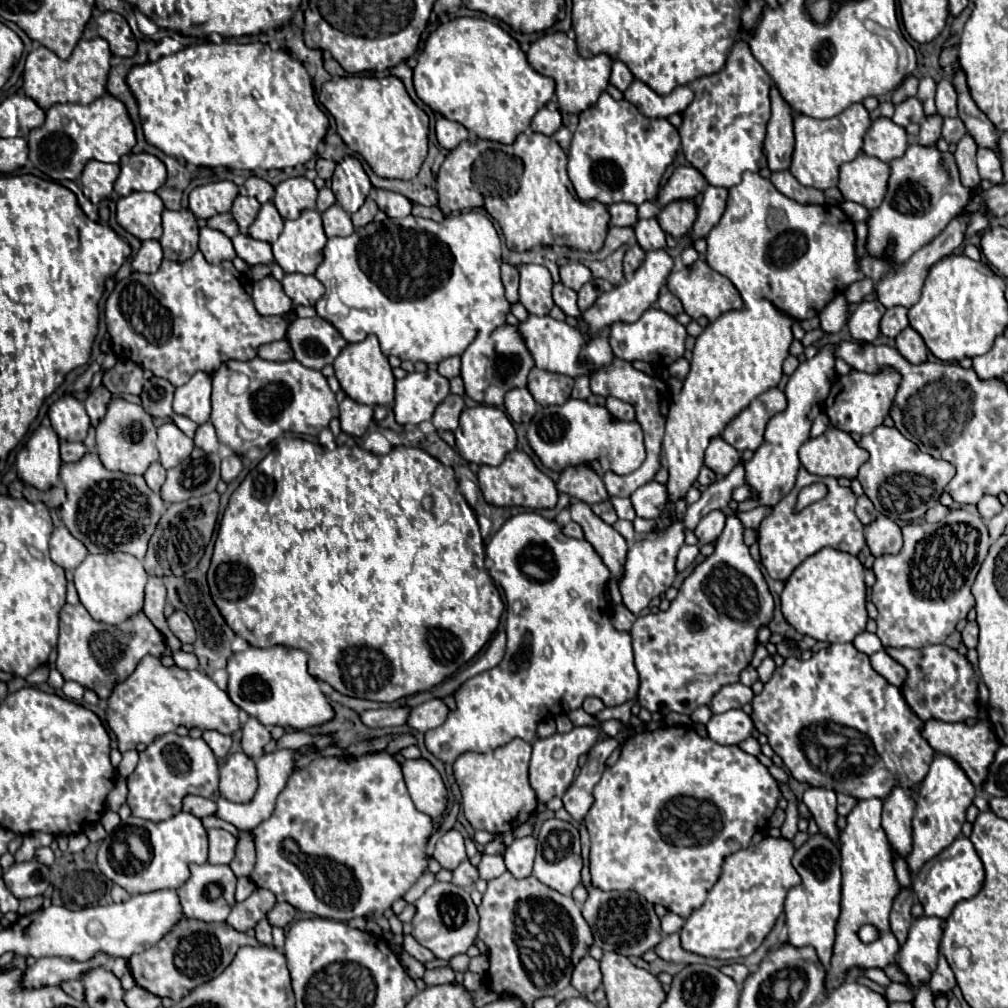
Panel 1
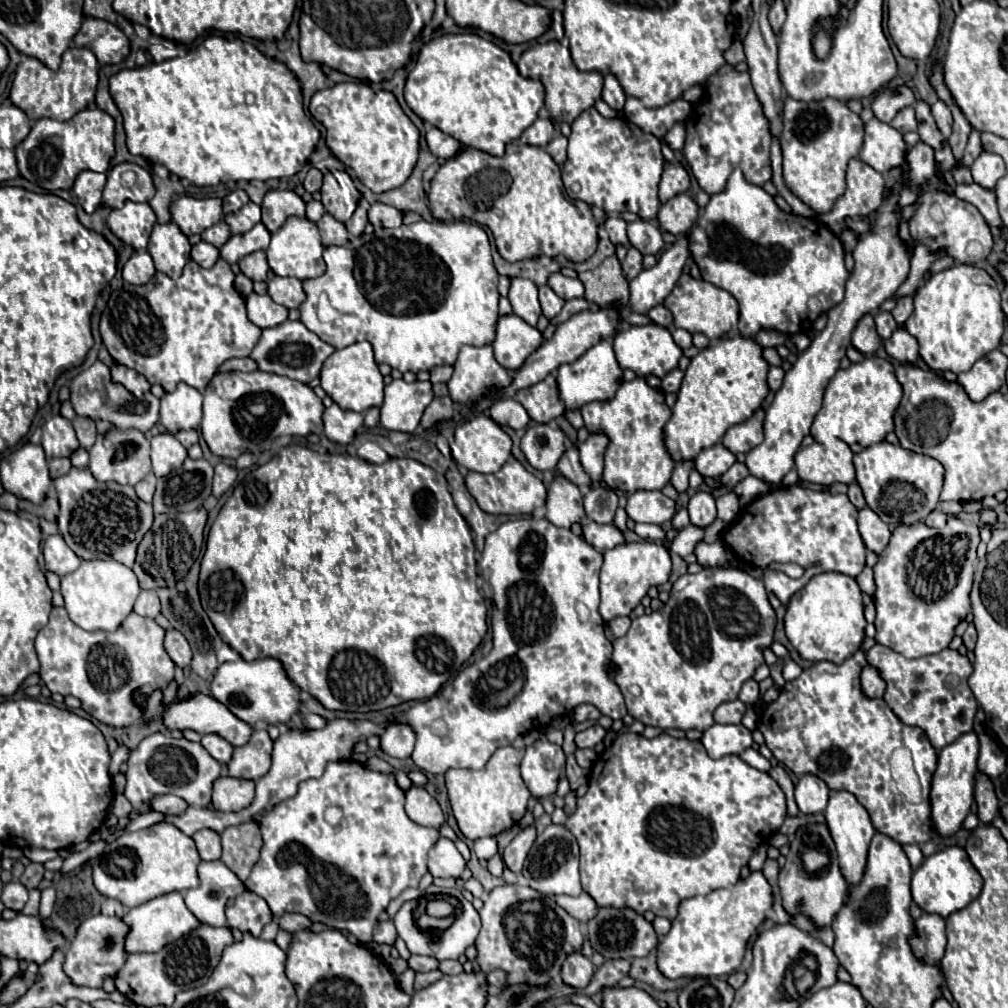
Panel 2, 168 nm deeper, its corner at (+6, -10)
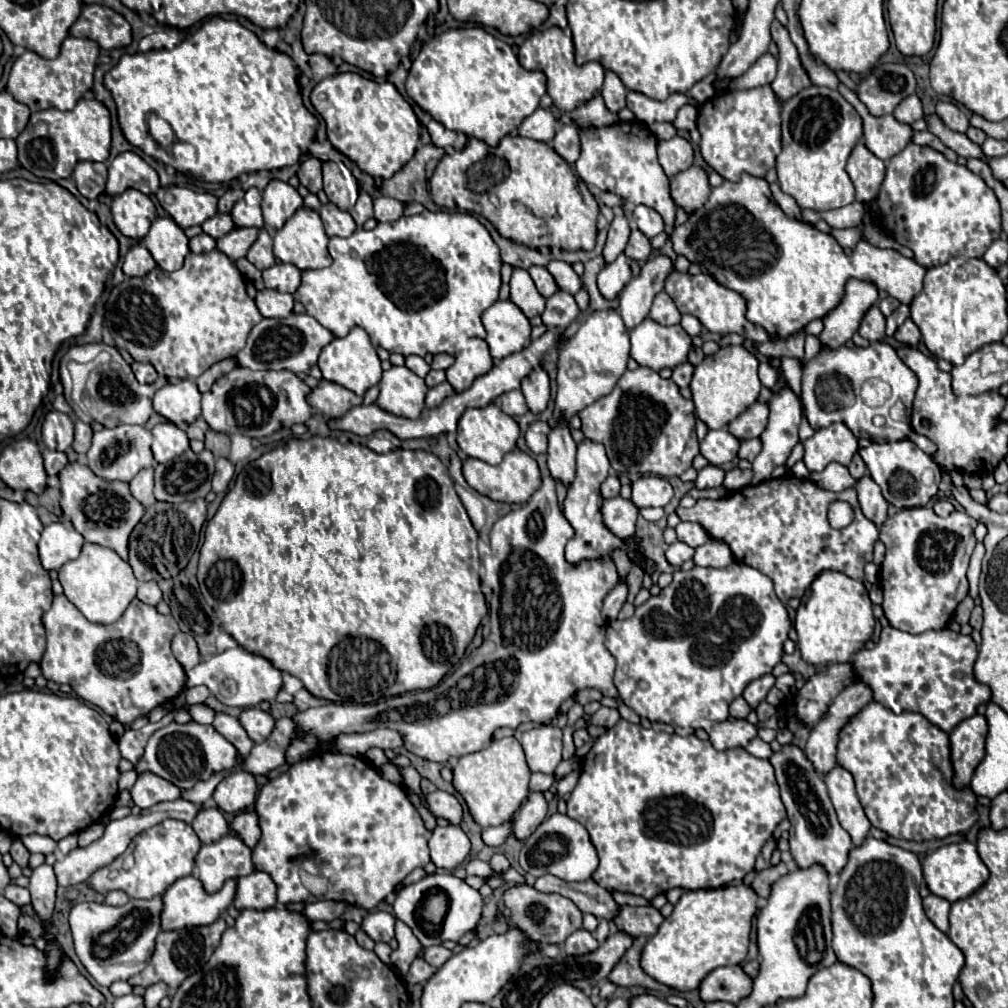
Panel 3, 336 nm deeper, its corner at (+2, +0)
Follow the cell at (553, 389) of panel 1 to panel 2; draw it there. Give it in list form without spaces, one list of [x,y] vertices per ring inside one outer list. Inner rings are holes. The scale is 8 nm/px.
[[[547,375],[543,381],[519,389],[515,399],[527,409],[529,417],[537,423],[549,423],[565,413],[565,403],[559,397],[559,387],[555,375]]]

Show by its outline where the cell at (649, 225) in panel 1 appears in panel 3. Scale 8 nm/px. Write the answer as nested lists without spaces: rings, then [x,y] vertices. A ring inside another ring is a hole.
[[[637,205],[631,215],[633,215],[633,219],[635,219],[639,231],[645,233],[649,239],[655,237],[657,233],[661,233],[661,231],[665,229],[661,215],[659,215],[655,209],[647,207],[647,205]]]

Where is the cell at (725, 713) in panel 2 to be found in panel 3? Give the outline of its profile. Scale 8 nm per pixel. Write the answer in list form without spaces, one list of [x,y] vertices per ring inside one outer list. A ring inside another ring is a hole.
[[[737,697],[737,699],[731,703],[731,707],[729,707],[729,715],[731,715],[733,719],[747,719],[749,713],[751,713],[751,709],[749,709],[749,705],[745,705],[745,699],[743,699],[743,697]]]

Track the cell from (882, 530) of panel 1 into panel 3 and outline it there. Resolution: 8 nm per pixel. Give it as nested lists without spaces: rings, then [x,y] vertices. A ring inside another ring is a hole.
[[[863,475],[857,481],[855,489],[859,493],[859,503],[863,507],[865,517],[869,517],[877,527],[881,527],[885,523],[885,519],[887,519],[887,507],[889,507],[889,503],[881,495],[879,485],[869,475]]]

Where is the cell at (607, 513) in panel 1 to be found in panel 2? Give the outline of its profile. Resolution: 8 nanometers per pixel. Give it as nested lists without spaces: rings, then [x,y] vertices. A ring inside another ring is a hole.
[[[597,487],[585,493],[585,513],[595,523],[611,523],[617,511],[617,495],[609,487]]]

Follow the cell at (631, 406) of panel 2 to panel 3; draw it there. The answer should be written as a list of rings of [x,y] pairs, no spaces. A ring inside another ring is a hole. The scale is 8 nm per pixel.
[[[637,367],[635,371],[627,369],[609,395],[583,407],[577,415],[583,435],[593,443],[601,443],[611,467],[631,479],[643,473],[661,477],[681,475],[700,453],[693,401],[679,393],[673,379],[663,379],[649,367]]]

